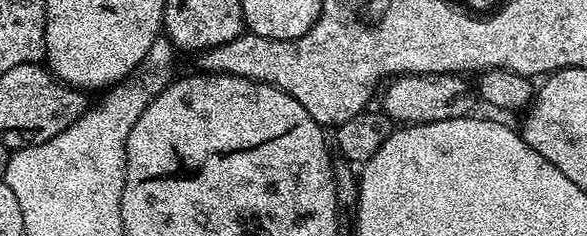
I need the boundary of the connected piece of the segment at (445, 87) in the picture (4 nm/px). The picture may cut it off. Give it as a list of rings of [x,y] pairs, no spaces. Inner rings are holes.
[[[405,73],[403,77],[391,78],[383,86],[383,112],[396,123],[425,125],[446,119],[458,119],[473,112],[474,89],[467,85],[463,76],[455,73]]]

